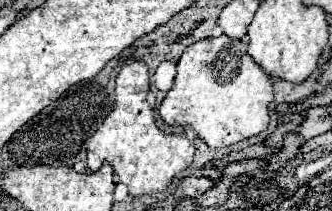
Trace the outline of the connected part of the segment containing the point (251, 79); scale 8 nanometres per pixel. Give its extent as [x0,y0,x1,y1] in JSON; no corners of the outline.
[159,35,271,149]

